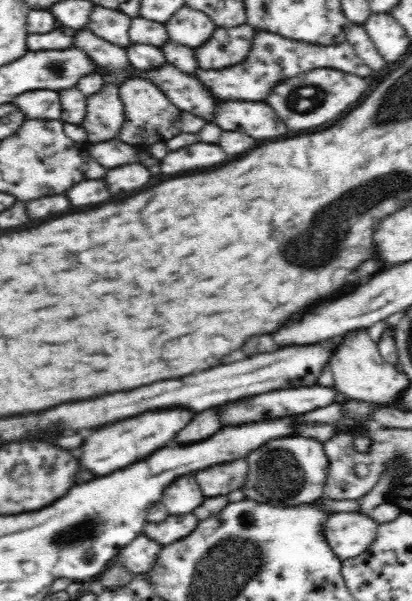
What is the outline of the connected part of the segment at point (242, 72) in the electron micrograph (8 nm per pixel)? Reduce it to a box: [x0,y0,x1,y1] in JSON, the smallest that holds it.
[194,31,372,101]

